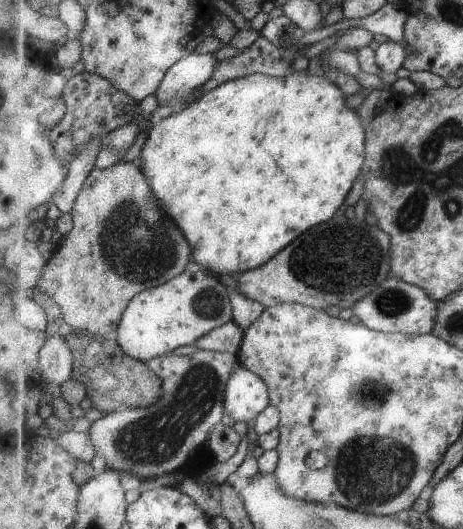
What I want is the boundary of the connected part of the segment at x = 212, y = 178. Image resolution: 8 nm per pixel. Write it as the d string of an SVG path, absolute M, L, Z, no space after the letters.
M292 72L289 76L284 76L284 78L275 78L266 74L253 73L243 78L236 78L218 86L216 89L210 90L210 92L203 94L199 99L196 99L193 103L190 103L184 110L178 111L173 116L166 118L158 123L152 123L150 125L149 131L147 132L147 139L144 143L143 149L141 151L141 156L138 160L139 164L144 170L144 174L148 176L148 180L152 180L152 192L156 194L158 198L158 204L174 218L178 220L180 228L184 230L184 234L188 236L188 240L192 240L192 248L196 248L194 252L194 260L197 264L200 264L203 268L206 268L207 271L213 275L218 276L219 274L226 274L229 276L235 277L236 275L243 274L244 272L249 272L250 270L255 270L264 264L267 264L276 254L279 254L282 251L282 248L290 245L290 242L299 239L300 236L304 235L304 232L308 232L324 222L328 222L336 215L336 212L339 212L340 208L344 205L344 200L348 196L348 192L352 190L354 186L354 180L358 178L358 175L363 173L363 167L366 162L366 152L367 152L367 131L366 127L362 126L360 123L360 118L356 114L356 108L350 109L346 106L346 98L348 95L344 94L342 88L332 82L325 75L323 76L311 76L306 72Z

